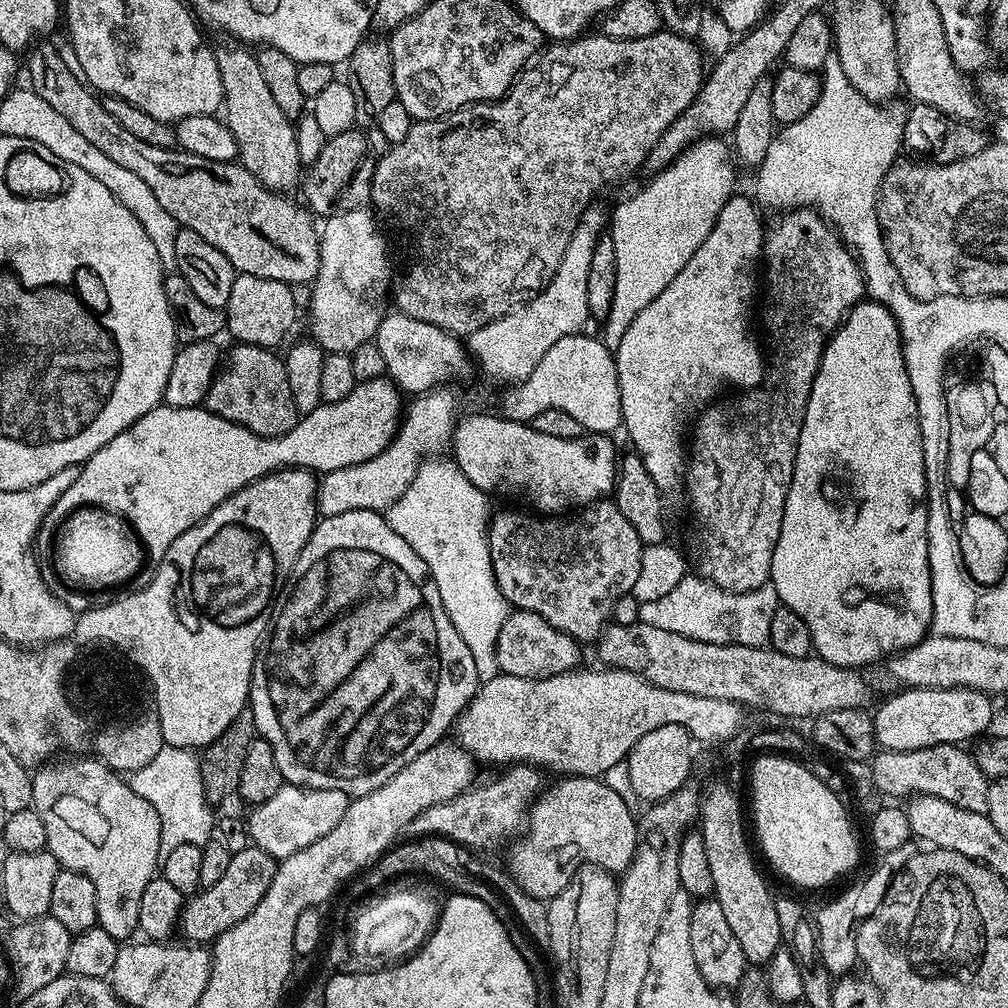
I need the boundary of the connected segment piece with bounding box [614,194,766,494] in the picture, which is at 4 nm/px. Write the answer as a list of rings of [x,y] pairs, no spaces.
[[[734,194],[728,199],[726,206],[722,206],[710,234],[706,234],[706,242],[702,242],[702,246],[698,246],[698,250],[694,250],[694,258],[690,258],[690,262],[686,262],[686,266],[682,266],[682,270],[678,270],[678,278],[674,278],[674,282],[670,282],[670,286],[666,286],[666,290],[662,290],[662,294],[658,294],[658,298],[654,298],[654,302],[650,302],[650,306],[646,306],[646,310],[642,310],[634,318],[634,322],[630,322],[630,326],[626,326],[626,334],[622,334],[622,342],[614,350],[616,369],[618,370],[618,386],[620,387],[623,431],[628,431],[628,436],[632,439],[633,444],[631,447],[645,463],[650,477],[664,494],[674,491],[676,487],[678,489],[681,487],[682,473],[686,468],[686,433],[697,413],[709,402],[715,401],[718,394],[725,391],[723,388],[727,384],[733,384],[736,387],[733,389],[736,390],[756,388],[763,382],[766,375],[765,357],[763,355],[760,357],[760,348],[752,341],[752,332],[747,328],[748,307],[752,304],[752,291],[756,288],[756,264],[758,268],[762,260],[766,228],[765,225],[760,225],[760,216],[756,213],[757,205],[754,203],[753,197],[748,196]]]

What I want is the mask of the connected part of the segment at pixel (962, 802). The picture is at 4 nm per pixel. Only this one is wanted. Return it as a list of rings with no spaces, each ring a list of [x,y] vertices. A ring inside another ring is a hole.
[[[935,744],[929,748],[893,752],[880,750],[870,761],[872,780],[880,792],[888,796],[933,795],[954,806],[986,813],[986,790],[990,780],[979,768],[979,762],[971,751],[954,744]]]

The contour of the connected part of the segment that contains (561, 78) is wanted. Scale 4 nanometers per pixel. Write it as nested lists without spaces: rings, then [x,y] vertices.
[[[667,30],[633,40],[610,38],[603,34],[588,35],[581,34],[575,40],[549,43],[520,71],[514,83],[508,87],[508,93],[498,100],[465,104],[463,108],[455,108],[453,112],[447,112],[433,120],[415,121],[410,126],[410,134],[406,134],[402,142],[391,145],[375,161],[372,169],[371,207],[380,216],[393,216],[402,227],[409,228],[412,231],[412,244],[416,247],[416,261],[412,264],[412,272],[406,273],[394,284],[395,311],[410,318],[418,318],[418,322],[430,322],[430,326],[438,326],[457,338],[467,338],[474,330],[482,330],[482,326],[511,312],[529,294],[543,289],[546,278],[551,277],[558,262],[562,262],[562,254],[566,254],[566,246],[570,246],[570,238],[584,211],[593,203],[595,194],[606,183],[622,180],[631,172],[645,167],[650,150],[658,142],[658,138],[662,138],[667,128],[692,104],[700,92],[700,85],[706,79],[702,49],[695,39],[687,36]]]

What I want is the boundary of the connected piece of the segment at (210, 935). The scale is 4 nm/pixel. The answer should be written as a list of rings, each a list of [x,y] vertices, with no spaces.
[[[249,846],[246,850],[238,850],[230,858],[230,866],[222,873],[222,878],[214,882],[214,886],[201,888],[185,903],[180,910],[179,935],[184,935],[188,942],[195,942],[204,946],[219,938],[221,932],[225,932],[230,926],[242,922],[258,902],[262,902],[262,894],[270,888],[270,882],[274,880],[278,861],[266,850],[255,846]]]

